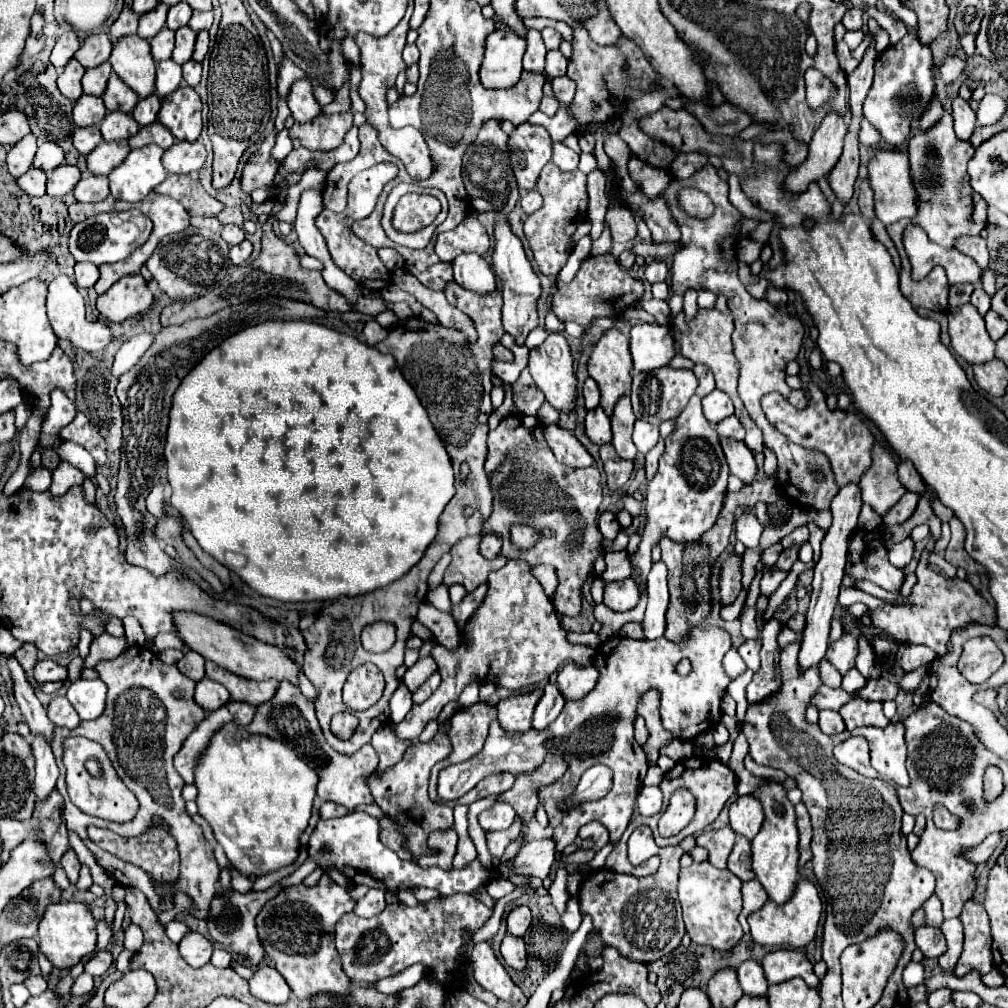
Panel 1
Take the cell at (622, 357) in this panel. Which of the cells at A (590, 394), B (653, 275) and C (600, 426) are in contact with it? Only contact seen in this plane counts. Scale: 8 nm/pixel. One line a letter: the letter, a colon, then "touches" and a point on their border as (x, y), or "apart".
A: touches (598, 388)
B: apart
C: touches (604, 411)

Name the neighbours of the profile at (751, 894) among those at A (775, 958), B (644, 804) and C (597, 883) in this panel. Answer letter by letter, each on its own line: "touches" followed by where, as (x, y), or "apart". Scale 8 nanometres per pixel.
A: apart
B: apart
C: apart

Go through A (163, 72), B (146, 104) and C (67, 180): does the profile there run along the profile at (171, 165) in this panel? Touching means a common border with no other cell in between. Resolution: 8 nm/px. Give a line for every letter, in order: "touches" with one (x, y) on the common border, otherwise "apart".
A: apart
B: apart
C: apart

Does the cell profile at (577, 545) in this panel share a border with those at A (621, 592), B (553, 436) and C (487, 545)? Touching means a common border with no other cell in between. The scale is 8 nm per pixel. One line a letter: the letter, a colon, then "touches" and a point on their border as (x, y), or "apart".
A: apart
B: touches (558, 459)
C: touches (501, 550)

